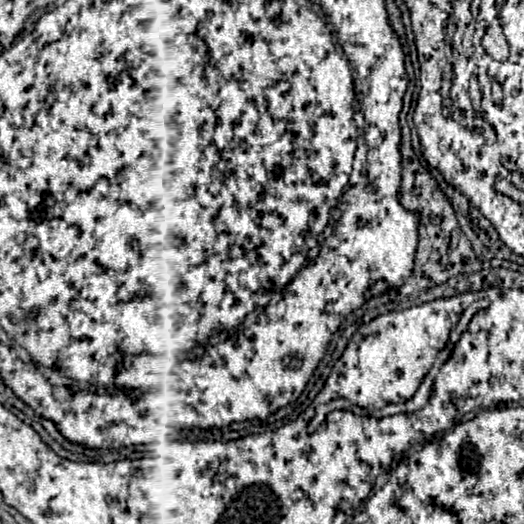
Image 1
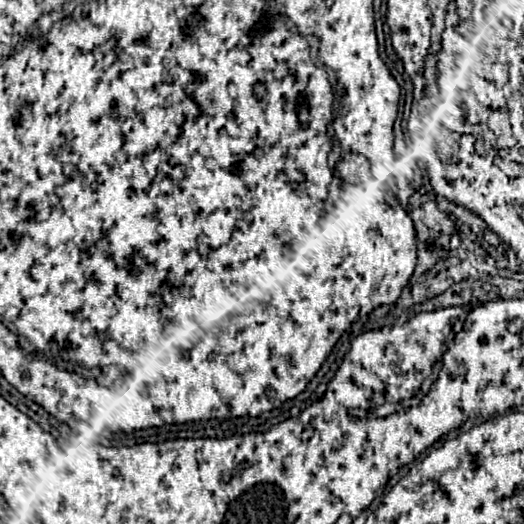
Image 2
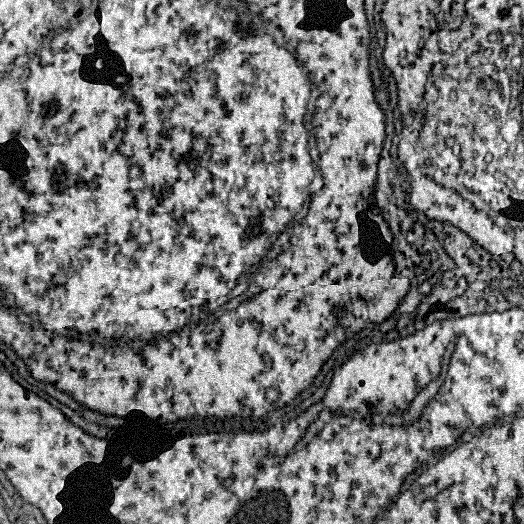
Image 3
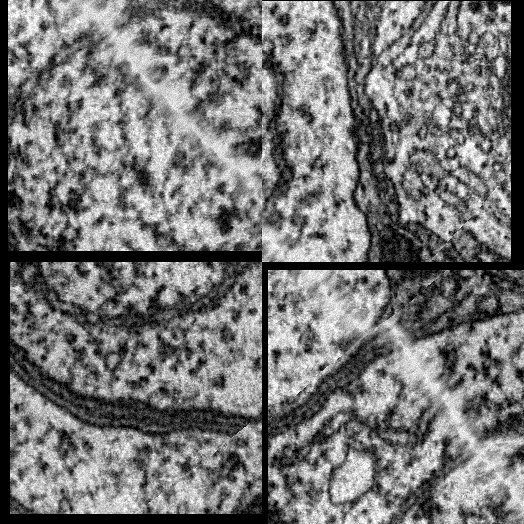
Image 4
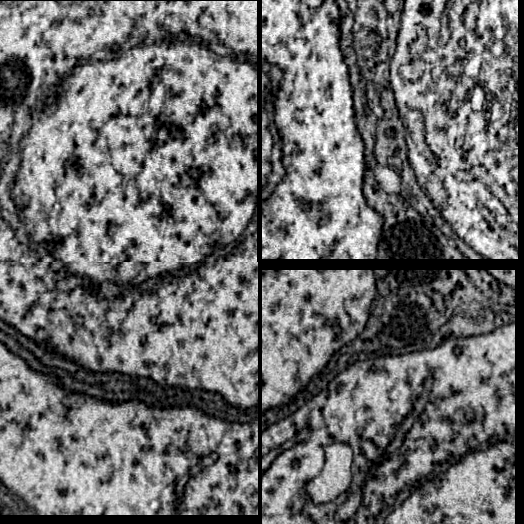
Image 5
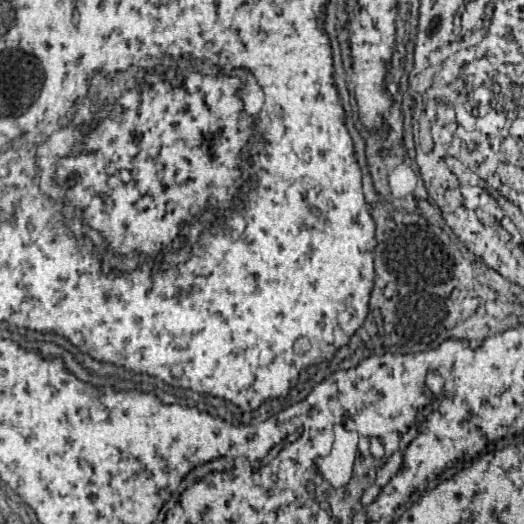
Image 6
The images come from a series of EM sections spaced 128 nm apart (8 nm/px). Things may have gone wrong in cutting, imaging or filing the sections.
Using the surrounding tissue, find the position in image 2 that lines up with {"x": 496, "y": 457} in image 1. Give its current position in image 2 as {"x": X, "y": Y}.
{"x": 501, "y": 458}

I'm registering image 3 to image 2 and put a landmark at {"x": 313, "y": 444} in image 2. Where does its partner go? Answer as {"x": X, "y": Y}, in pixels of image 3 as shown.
{"x": 318, "y": 447}

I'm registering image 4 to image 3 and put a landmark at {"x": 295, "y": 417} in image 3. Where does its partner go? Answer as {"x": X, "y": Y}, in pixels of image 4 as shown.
{"x": 303, "y": 423}

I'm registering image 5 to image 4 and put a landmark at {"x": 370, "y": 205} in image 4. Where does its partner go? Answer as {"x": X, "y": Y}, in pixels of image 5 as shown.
{"x": 388, "y": 197}

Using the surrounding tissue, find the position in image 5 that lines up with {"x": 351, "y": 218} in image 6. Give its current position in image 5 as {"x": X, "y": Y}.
{"x": 345, "y": 214}

